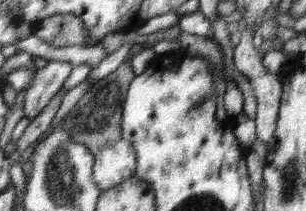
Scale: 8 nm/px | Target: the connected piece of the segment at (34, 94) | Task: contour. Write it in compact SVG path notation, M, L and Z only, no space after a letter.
M50 60L44 68L36 70L33 83L25 91L23 112L32 121L66 83L73 65L70 62Z

